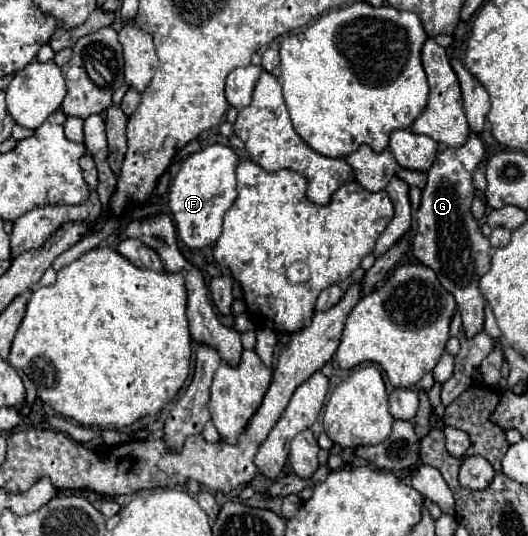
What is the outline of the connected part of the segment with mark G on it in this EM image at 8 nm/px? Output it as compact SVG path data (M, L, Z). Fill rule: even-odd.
M476 132L468 134L468 140L460 148L446 148L436 156L436 162L428 170L428 184L422 190L422 204L418 210L418 232L414 236L414 256L428 268L432 268L440 284L456 298L458 310L464 322L464 336L474 338L484 330L484 296L478 288L480 278L490 270L492 246L482 236L478 222L470 214L474 198L472 172L484 156L484 144Z

